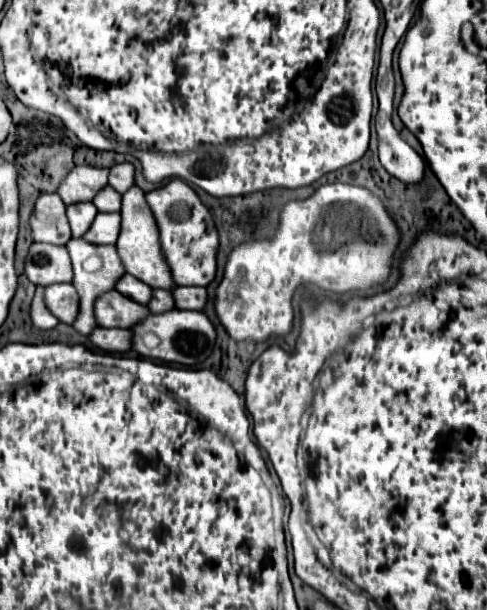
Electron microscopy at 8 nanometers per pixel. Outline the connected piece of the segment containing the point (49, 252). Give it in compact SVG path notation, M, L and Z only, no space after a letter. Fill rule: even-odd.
M32 243L26 259L26 275L34 285L70 283L72 267L66 247L50 243Z

